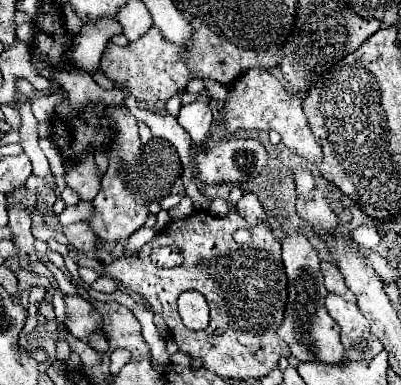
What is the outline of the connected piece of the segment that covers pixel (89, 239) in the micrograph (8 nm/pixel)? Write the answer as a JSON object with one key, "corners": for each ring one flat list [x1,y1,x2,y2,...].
{"corners":[[73,223,73,225,65,227,63,233,65,233,65,237,69,239,69,243,71,243,75,249,83,251,85,255,97,251,97,239,99,239,99,237,97,237,97,233,89,227,89,223]]}

